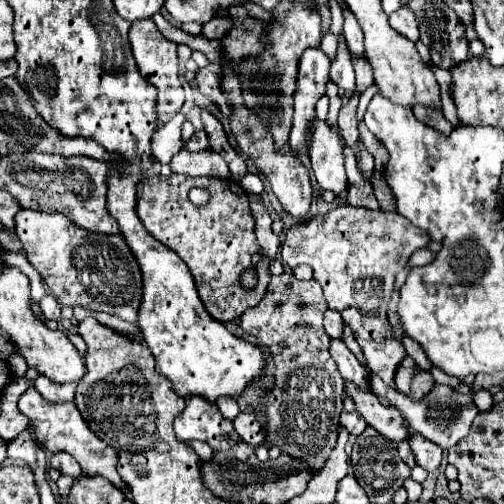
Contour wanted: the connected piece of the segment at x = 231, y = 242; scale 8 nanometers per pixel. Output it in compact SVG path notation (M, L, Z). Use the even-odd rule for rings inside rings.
M185 174L145 178L137 196L137 214L147 232L171 248L189 266L199 296L215 320L229 322L239 318L247 308L259 304L271 272L267 268L267 260L255 266L251 262L251 256L259 250L259 244L253 232L249 198L239 182L231 178L191 178ZM213 180L217 180L217 184ZM193 186L209 192L211 200L205 206L195 206L189 202L187 192ZM247 270L253 270L257 276L255 288L241 286L241 276Z

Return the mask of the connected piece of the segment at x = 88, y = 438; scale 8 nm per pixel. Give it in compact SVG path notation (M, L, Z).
M29 388L23 392L23 396L19 398L19 410L31 420L31 426L33 426L33 432L37 436L37 442L43 444L47 450L51 452L59 452L59 450L65 450L69 452L81 466L83 474L99 474L107 480L111 480L117 488L121 488L125 494L129 494L125 482L121 480L121 476L117 474L115 470L115 464L117 464L117 452L113 450L113 446L101 442L91 430L89 426L85 424L85 420L81 418L75 402L59 402L59 404L51 404L47 400L41 398L41 394L35 390L35 388Z

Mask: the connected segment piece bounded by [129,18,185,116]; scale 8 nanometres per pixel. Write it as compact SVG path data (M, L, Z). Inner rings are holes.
M145 18L141 22L131 24L129 42L131 42L131 50L133 50L133 56L135 56L135 62L139 66L141 76L159 90L157 112L169 114L169 116L177 114L185 102L185 92L183 92L183 86L179 82L179 72L177 72L177 44L173 40L167 40L159 32L159 28L155 26L155 22L151 18Z

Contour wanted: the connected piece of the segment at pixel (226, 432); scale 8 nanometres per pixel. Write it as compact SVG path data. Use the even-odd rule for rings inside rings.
M189 396L185 410L175 418L175 434L179 440L201 440L213 450L229 450L241 438L233 430L233 422L223 418L219 408L201 396Z

